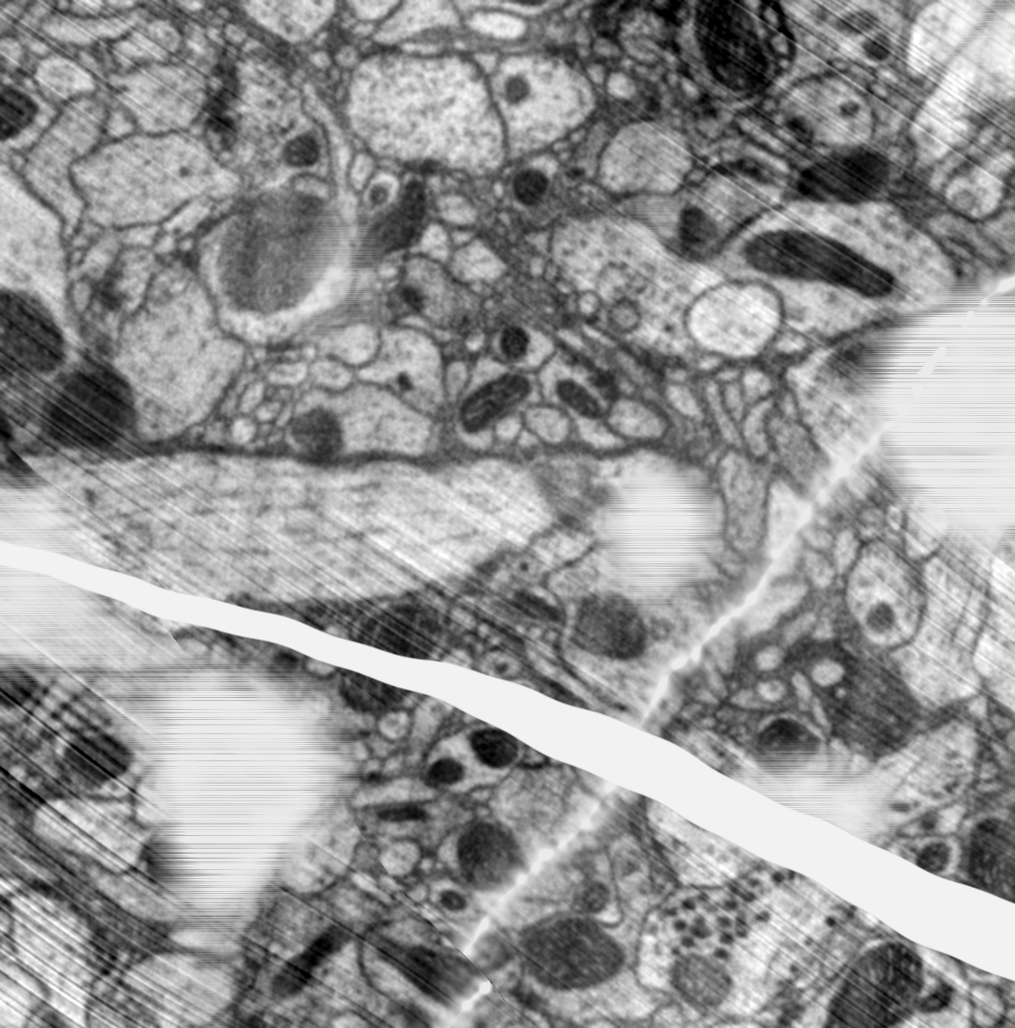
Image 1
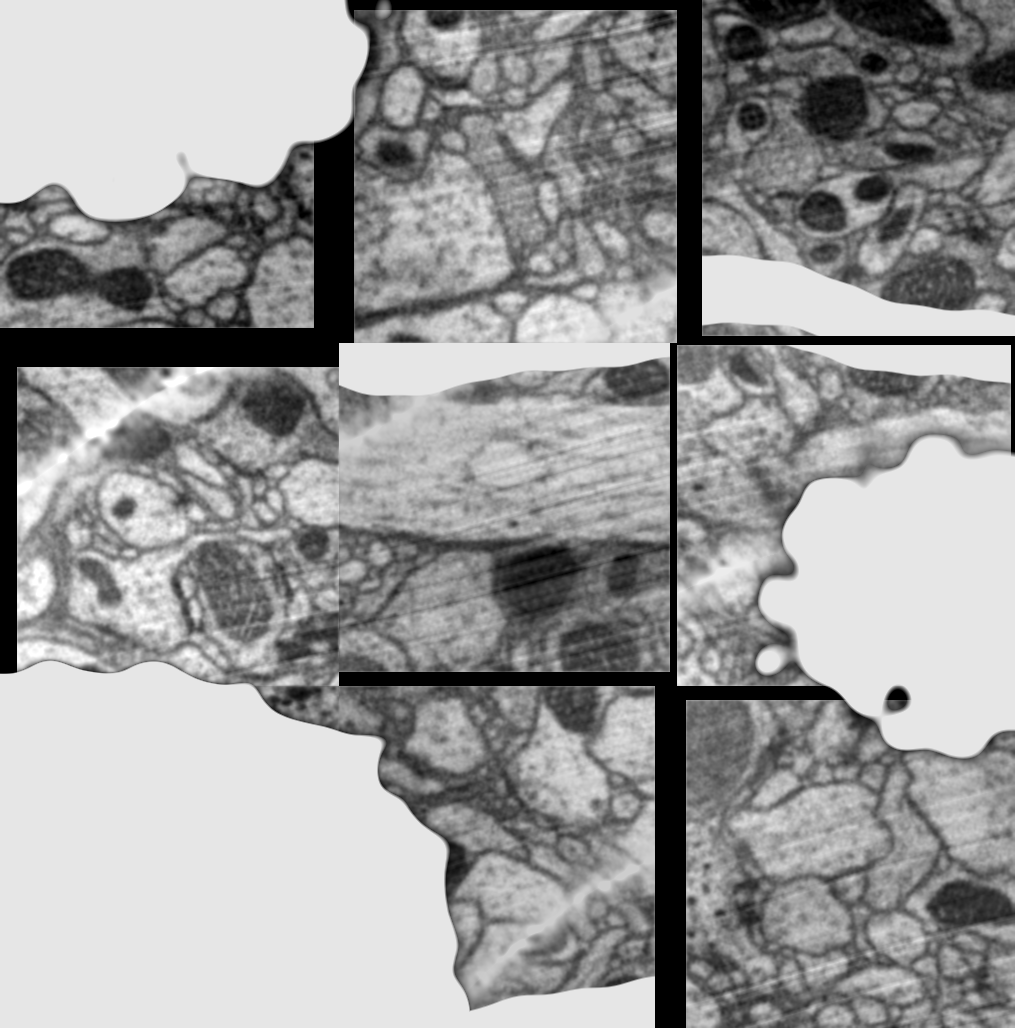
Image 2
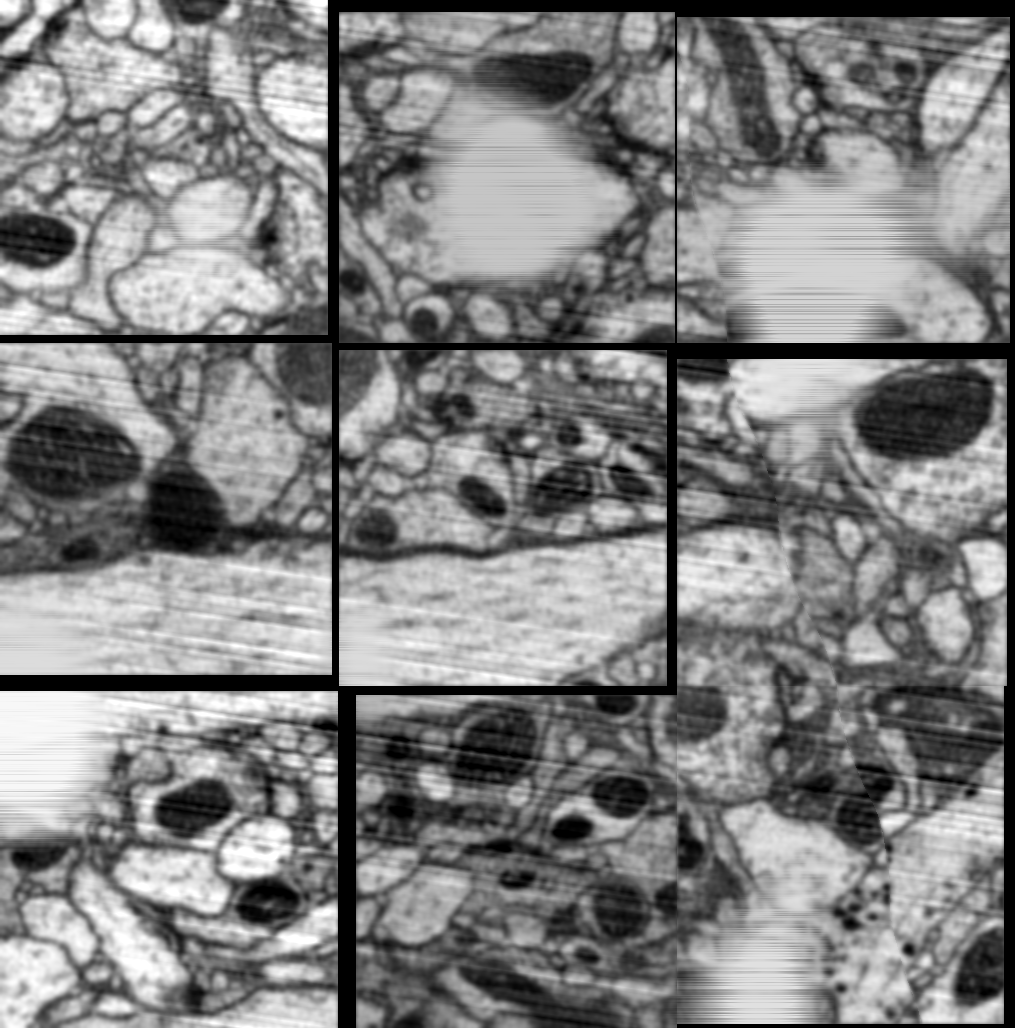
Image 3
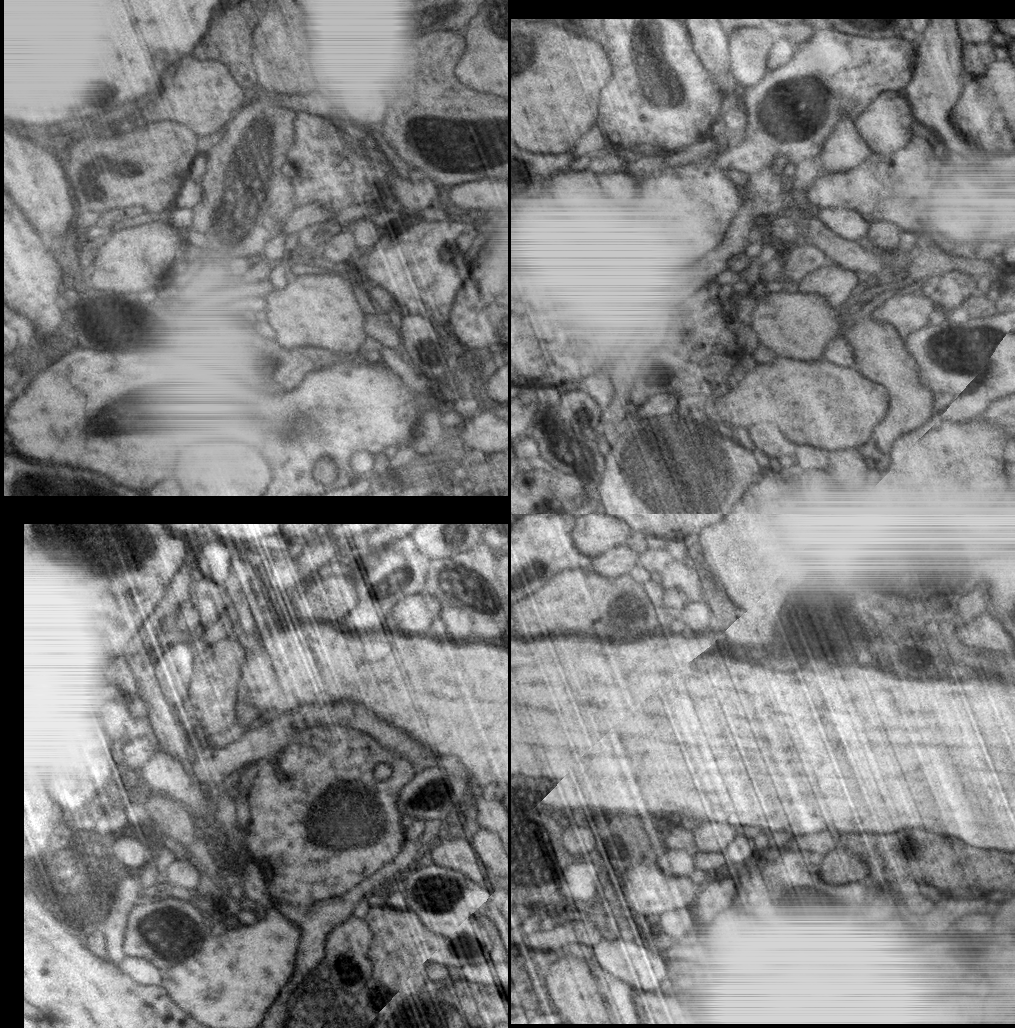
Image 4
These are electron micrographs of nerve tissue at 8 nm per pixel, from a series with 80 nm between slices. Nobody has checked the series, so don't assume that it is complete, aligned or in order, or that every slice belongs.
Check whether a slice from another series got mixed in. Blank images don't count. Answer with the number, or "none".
none

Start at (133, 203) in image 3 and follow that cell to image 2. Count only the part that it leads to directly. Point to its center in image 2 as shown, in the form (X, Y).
(911, 857)

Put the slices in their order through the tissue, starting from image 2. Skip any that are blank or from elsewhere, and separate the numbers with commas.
2, 1, 4, 3

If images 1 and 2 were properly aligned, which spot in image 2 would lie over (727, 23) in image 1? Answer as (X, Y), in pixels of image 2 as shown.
(238, 611)

